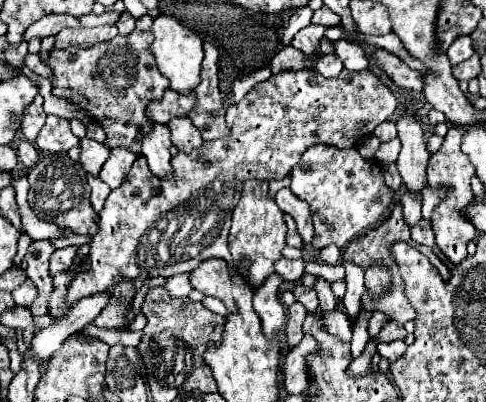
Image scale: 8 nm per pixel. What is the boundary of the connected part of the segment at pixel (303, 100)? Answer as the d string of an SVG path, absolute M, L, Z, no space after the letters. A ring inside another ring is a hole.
M343 68L343 72L341 72L337 78L325 78L325 76L321 76L321 74L315 72L315 70L297 70L297 72L291 70L291 72L279 72L279 74L271 76L269 80L257 84L257 86L255 86L249 94L245 94L245 98L237 104L237 110L239 110L239 112L237 112L237 118L235 118L231 136L225 138L225 140L203 142L201 148L199 148L199 150L193 150L191 154L179 152L177 156L173 156L173 158L171 158L171 166L173 166L173 176L171 176L171 178L161 180L161 178L157 178L155 174L151 174L151 170L147 168L147 160L145 160L143 154L133 162L133 166L131 166L131 170L129 170L129 174L127 174L127 180L125 180L119 188L111 190L111 194L109 194L107 200L105 200L103 210L97 212L97 216L95 216L95 220L97 220L97 224L99 224L99 232L93 236L93 240L91 240L91 244L89 244L89 248L91 248L91 250L89 250L89 270L75 274L73 282L67 286L67 300L65 300L65 304L71 308L71 306L73 306L75 302L79 302L81 298L87 298L87 296L93 296L93 294L97 294L97 292L103 292L103 290L107 288L107 284L113 284L115 280L123 280L123 278L127 278L127 276L139 278L139 280L145 280L145 278L151 278L151 276L169 278L169 276L175 276L175 274L185 274L185 272L195 270L195 268L197 268L203 260L207 260L207 258L223 258L223 260L231 262L231 252L229 252L229 246L227 246L227 236L229 236L229 228L231 228L231 212L233 212L235 204L239 202L241 188L243 188L243 182L245 182L245 180L251 180L251 178L257 178L257 180L281 180L281 178L285 178L285 176L291 172L291 168L299 162L301 154L303 154L309 146L315 146L315 144L327 144L327 146L335 146L335 148L355 148L363 136L373 134L375 126L379 126L381 122L389 120L389 118L393 116L395 108L397 108L397 100L395 100L395 96L393 96L393 92L381 82L379 76L375 76L371 70L351 72L351 70Z

